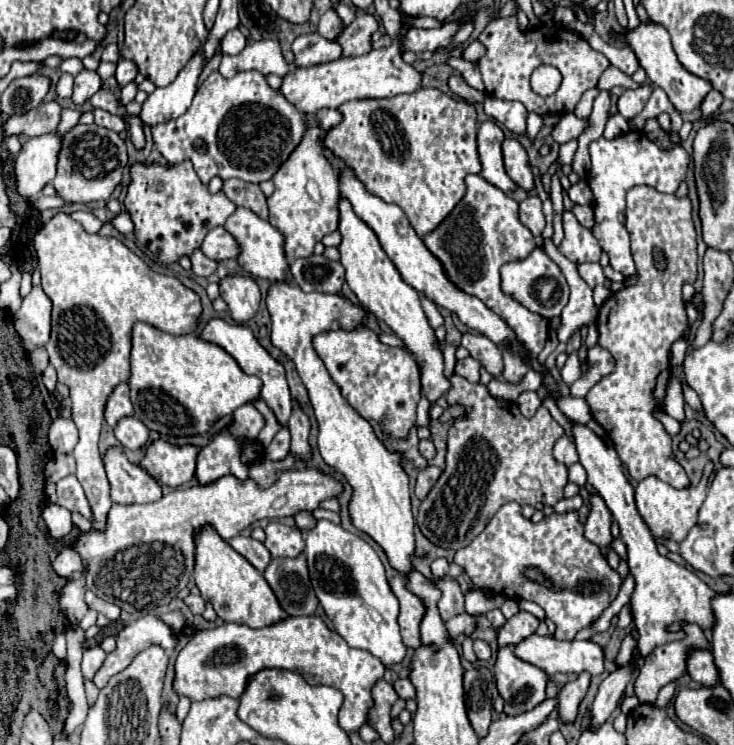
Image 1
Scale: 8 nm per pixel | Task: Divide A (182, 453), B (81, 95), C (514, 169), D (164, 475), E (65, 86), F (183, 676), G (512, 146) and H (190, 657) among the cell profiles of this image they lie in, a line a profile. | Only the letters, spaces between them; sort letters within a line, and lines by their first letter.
A D
B
C G
E
F H

